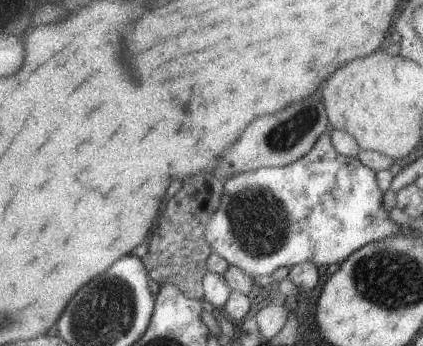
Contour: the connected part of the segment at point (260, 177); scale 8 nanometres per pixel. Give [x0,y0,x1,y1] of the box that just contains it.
[203,131,406,278]

